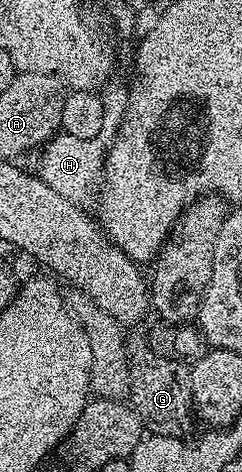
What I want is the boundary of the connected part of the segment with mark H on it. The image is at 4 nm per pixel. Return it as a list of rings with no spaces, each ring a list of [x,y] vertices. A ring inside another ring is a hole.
[[[115,80],[105,84],[101,88],[98,95],[102,102],[103,110],[102,130],[95,138],[82,139],[60,132],[43,145],[38,174],[51,189],[58,191],[58,193],[68,199],[81,198],[80,196],[88,193],[95,183],[97,185],[101,181],[108,148],[113,138],[116,137],[122,118],[125,116],[128,94],[129,89],[127,85],[122,85],[115,82]],[[115,96],[120,100],[112,100]]]

